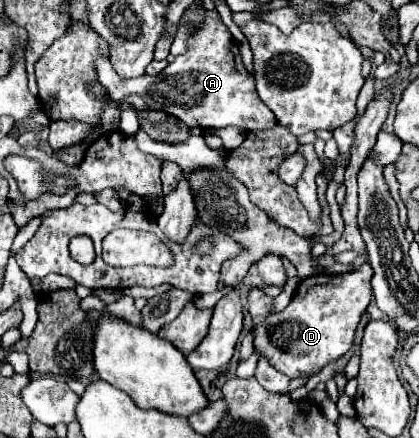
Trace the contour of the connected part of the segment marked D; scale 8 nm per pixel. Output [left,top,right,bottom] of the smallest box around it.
[254,264,372,378]

